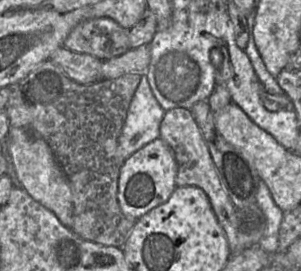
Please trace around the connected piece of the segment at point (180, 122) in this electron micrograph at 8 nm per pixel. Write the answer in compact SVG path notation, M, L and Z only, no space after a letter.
M184 108L165 111L160 124L159 138L165 141L174 152L177 162L175 183L177 187L194 186L201 188L209 198L211 207L221 227L224 229L232 253L238 253L248 245L240 245L236 229L236 207L221 185L210 151L202 137L192 112Z

